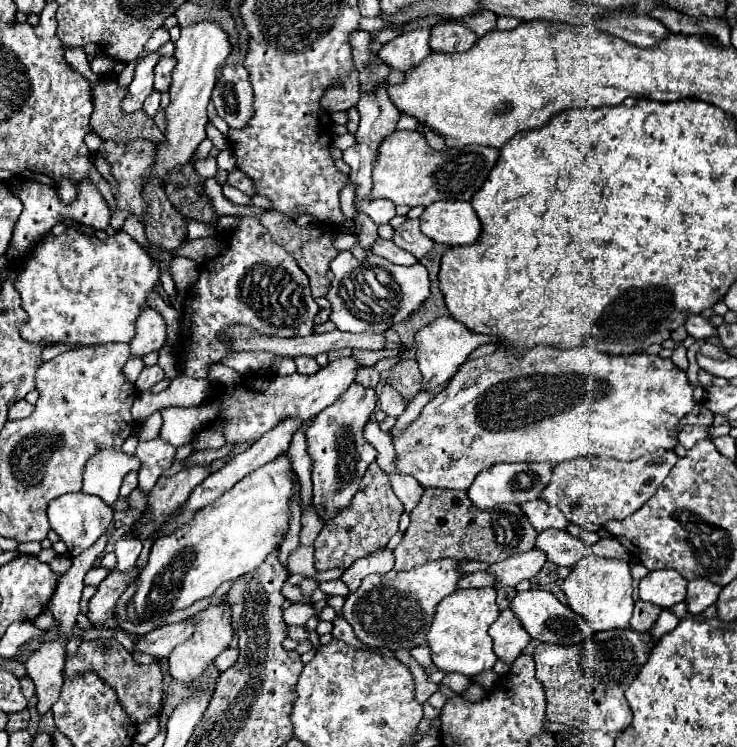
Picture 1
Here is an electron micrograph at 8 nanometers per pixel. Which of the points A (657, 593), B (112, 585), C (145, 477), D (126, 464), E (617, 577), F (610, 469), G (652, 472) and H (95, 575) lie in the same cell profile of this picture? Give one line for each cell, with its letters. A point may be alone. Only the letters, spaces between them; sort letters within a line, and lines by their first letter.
A
B
C
D
E
F G
H

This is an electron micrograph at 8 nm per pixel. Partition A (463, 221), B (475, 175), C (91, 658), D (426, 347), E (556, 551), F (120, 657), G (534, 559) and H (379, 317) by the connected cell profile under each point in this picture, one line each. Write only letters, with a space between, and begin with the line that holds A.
A
B
C F
D
E
G
H

